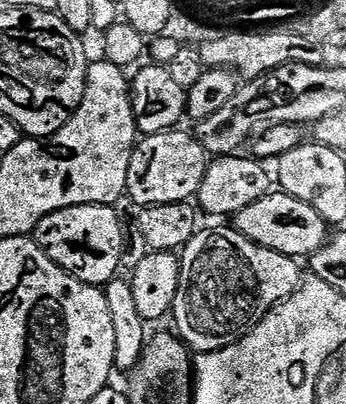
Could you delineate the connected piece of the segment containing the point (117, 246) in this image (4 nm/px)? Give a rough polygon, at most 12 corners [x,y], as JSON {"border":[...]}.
{"border":[[112,205],[55,211],[34,232],[66,273],[103,288],[126,246]]}

